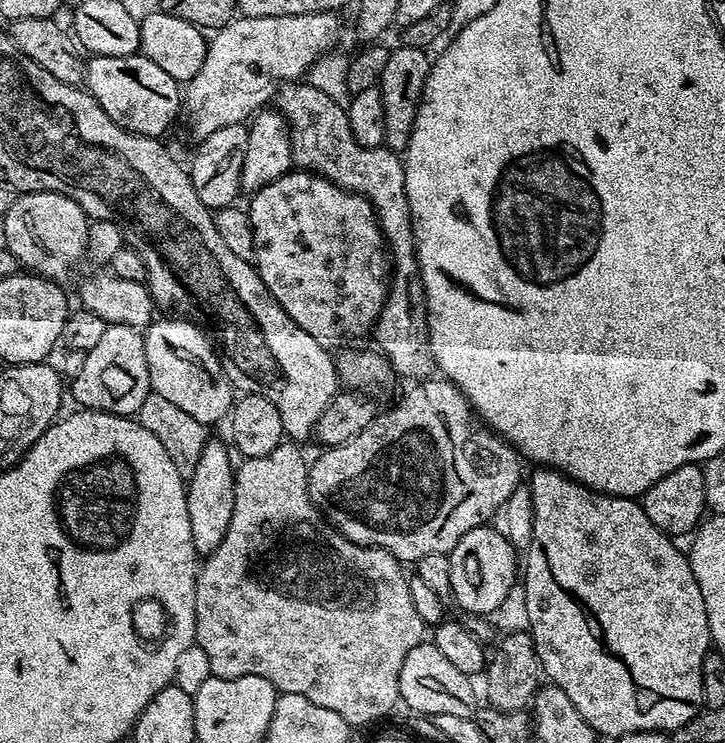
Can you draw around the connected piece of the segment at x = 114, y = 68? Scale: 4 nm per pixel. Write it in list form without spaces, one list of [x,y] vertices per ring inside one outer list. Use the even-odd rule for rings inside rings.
[[[143,54],[126,57],[93,55],[84,69],[83,83],[98,106],[102,106],[118,126],[139,136],[163,137],[172,119],[182,112],[181,85]]]

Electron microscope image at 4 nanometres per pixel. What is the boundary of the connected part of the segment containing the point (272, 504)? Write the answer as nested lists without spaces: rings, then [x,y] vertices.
[[[282,442],[270,454],[250,456],[241,459],[235,465],[236,485],[234,486],[234,514],[230,514],[230,526],[222,542],[218,542],[218,550],[203,557],[196,573],[196,639],[204,651],[204,660],[208,663],[208,672],[218,678],[242,678],[257,676],[266,678],[276,687],[277,693],[289,692],[302,694],[302,698],[310,698],[314,706],[326,706],[326,710],[334,710],[334,714],[342,714],[342,718],[350,726],[356,724],[372,724],[380,720],[395,704],[401,703],[400,675],[402,662],[406,662],[406,654],[414,650],[425,639],[426,625],[418,618],[418,610],[414,610],[414,602],[410,602],[408,593],[409,577],[404,576],[401,561],[396,559],[385,548],[367,548],[361,544],[352,544],[336,528],[324,519],[319,508],[312,503],[308,493],[309,461],[299,452],[292,442]]]

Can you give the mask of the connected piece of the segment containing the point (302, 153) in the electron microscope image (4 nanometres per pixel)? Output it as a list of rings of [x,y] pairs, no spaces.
[[[288,82],[279,89],[278,111],[288,122],[292,133],[292,163],[297,169],[325,176],[339,188],[357,192],[369,200],[380,220],[394,275],[388,297],[374,329],[379,351],[388,359],[396,376],[409,376],[409,381],[433,375],[432,355],[428,352],[428,310],[424,302],[424,285],[417,279],[420,264],[416,260],[416,235],[412,229],[410,202],[407,198],[403,159],[387,146],[367,148],[354,138],[345,105],[334,102],[313,84]]]

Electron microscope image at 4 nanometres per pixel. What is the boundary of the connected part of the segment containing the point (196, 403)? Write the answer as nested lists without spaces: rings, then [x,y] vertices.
[[[187,318],[172,319],[176,320],[153,319],[144,332],[146,366],[150,370],[152,391],[186,410],[190,418],[213,426],[231,413],[233,386],[226,378],[220,359],[216,357],[216,348],[203,327]]]

